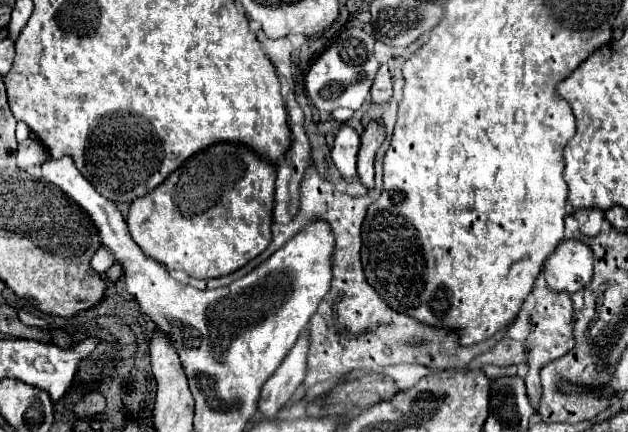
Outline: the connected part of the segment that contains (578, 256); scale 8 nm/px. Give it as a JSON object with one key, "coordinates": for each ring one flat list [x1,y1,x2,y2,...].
{"coordinates":[[564,239,544,263,546,283,554,291,574,293,592,279,592,251,578,239]]}

